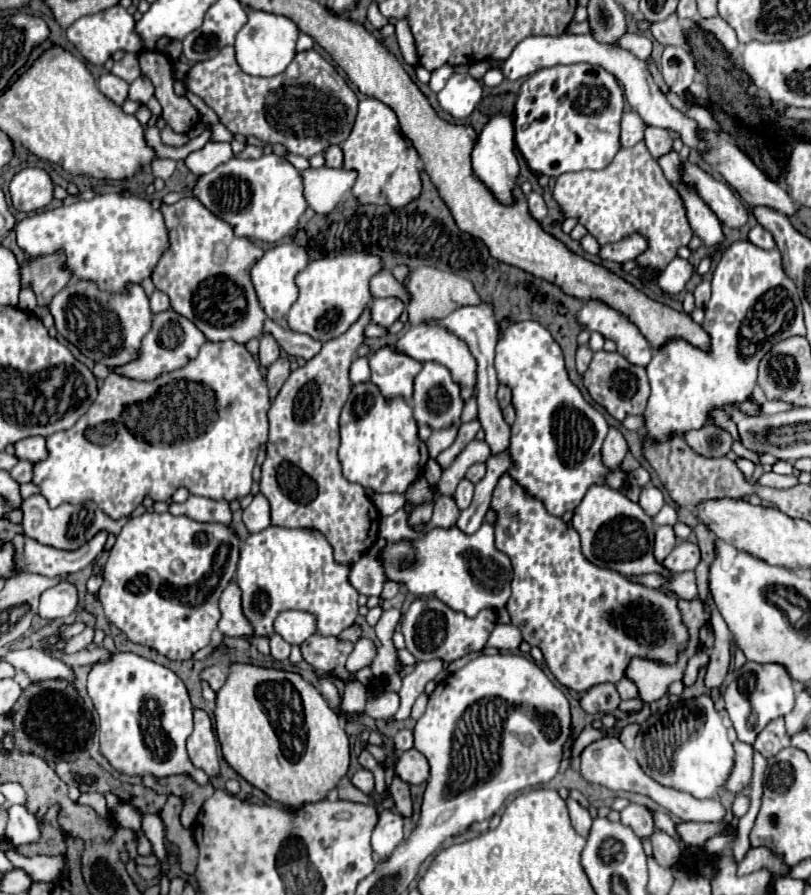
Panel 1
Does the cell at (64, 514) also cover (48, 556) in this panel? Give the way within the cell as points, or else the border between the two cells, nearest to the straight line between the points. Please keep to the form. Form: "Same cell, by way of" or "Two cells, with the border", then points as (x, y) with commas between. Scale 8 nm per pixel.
Two cells, with the border (25, 536), (37, 540), (43, 545), (56, 547), (58, 550), (74, 551), (88, 543), (99, 531), (106, 531), (108, 534)

